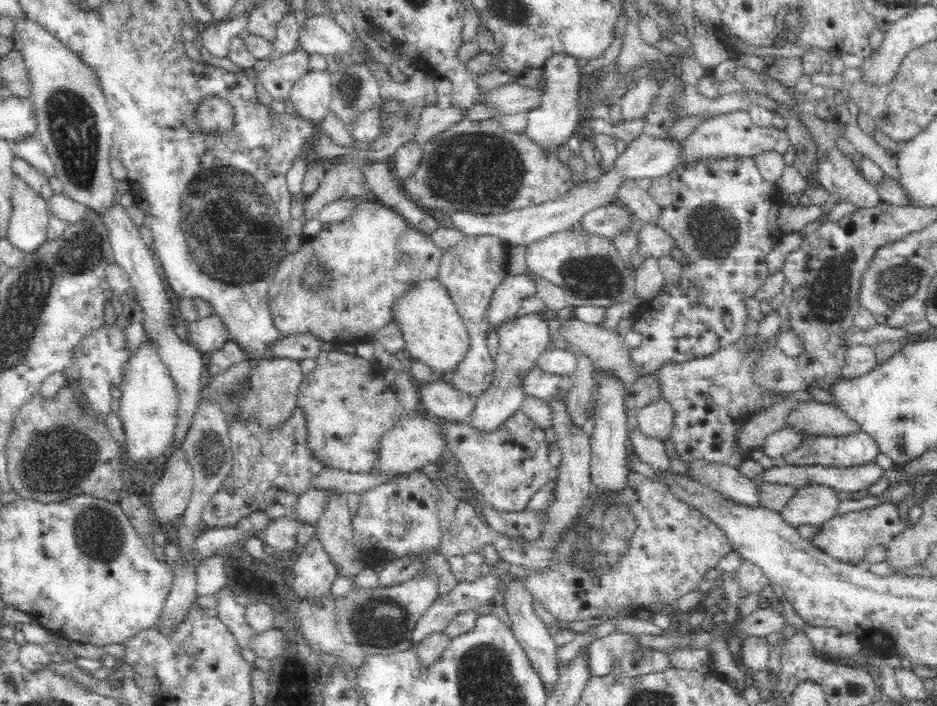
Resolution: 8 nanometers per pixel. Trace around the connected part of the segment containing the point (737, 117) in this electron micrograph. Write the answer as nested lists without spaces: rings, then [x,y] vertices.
[[[738,110],[730,113],[720,113],[718,116],[701,124],[694,132],[687,136],[685,147],[681,156],[681,160],[692,162],[692,160],[700,160],[700,158],[708,158],[708,156],[749,156],[755,157],[761,152],[774,151],[780,155],[786,152],[788,146],[791,145],[784,128],[777,126],[758,126],[747,110]]]

